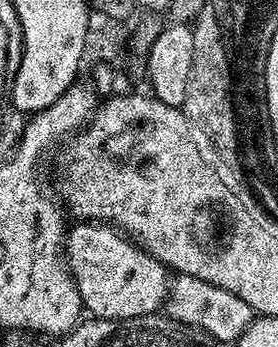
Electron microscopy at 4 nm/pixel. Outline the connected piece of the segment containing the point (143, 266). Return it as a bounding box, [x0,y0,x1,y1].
[65,221,170,319]

